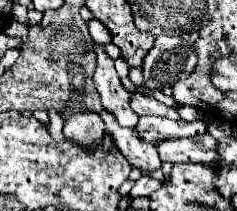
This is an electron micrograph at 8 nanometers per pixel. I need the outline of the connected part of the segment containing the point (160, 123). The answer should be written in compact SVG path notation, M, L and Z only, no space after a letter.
M140 116L138 120L138 134L146 138L148 142L156 142L158 138L178 138L178 136L194 136L194 134L204 134L208 124L198 118L192 122L186 120L170 120L170 118L160 118L160 116Z

